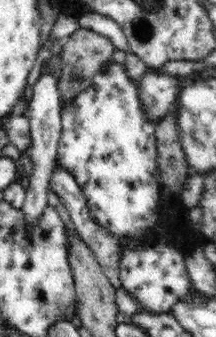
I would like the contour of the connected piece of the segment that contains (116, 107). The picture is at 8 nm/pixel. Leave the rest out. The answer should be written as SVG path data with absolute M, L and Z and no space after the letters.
M111 60L107 63L107 66L109 66L109 69L105 72L97 73L93 78L91 86L87 87L83 92L79 92L64 109L61 116L62 128L57 148L57 162L63 169L69 171L75 177L77 183L79 183L94 222L97 222L99 227L105 229L105 232L113 234L113 237L125 239L125 244L121 246L121 260L119 260L119 279L121 279L122 287L133 295L133 299L137 299L137 303L143 305L143 310L147 310L149 313L169 313L172 306L177 304L177 302L190 299L193 293L197 293L197 290L191 284L187 269L185 269L184 258L187 252L177 243L180 238L189 234L186 227L186 209L183 207L179 195L171 195L167 199L163 199L160 196L162 188L158 181L156 123L151 122L144 116L144 106L142 106L140 101L138 85L135 85L127 77L123 63Z

